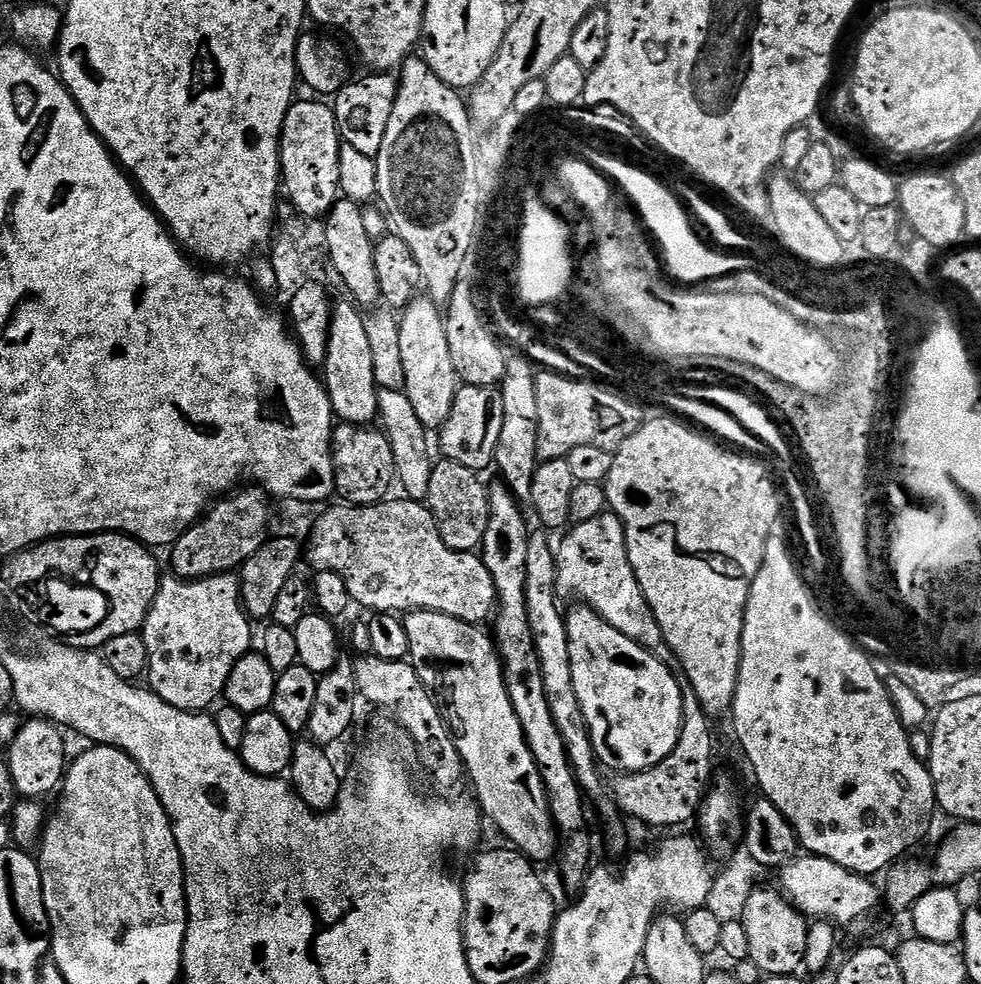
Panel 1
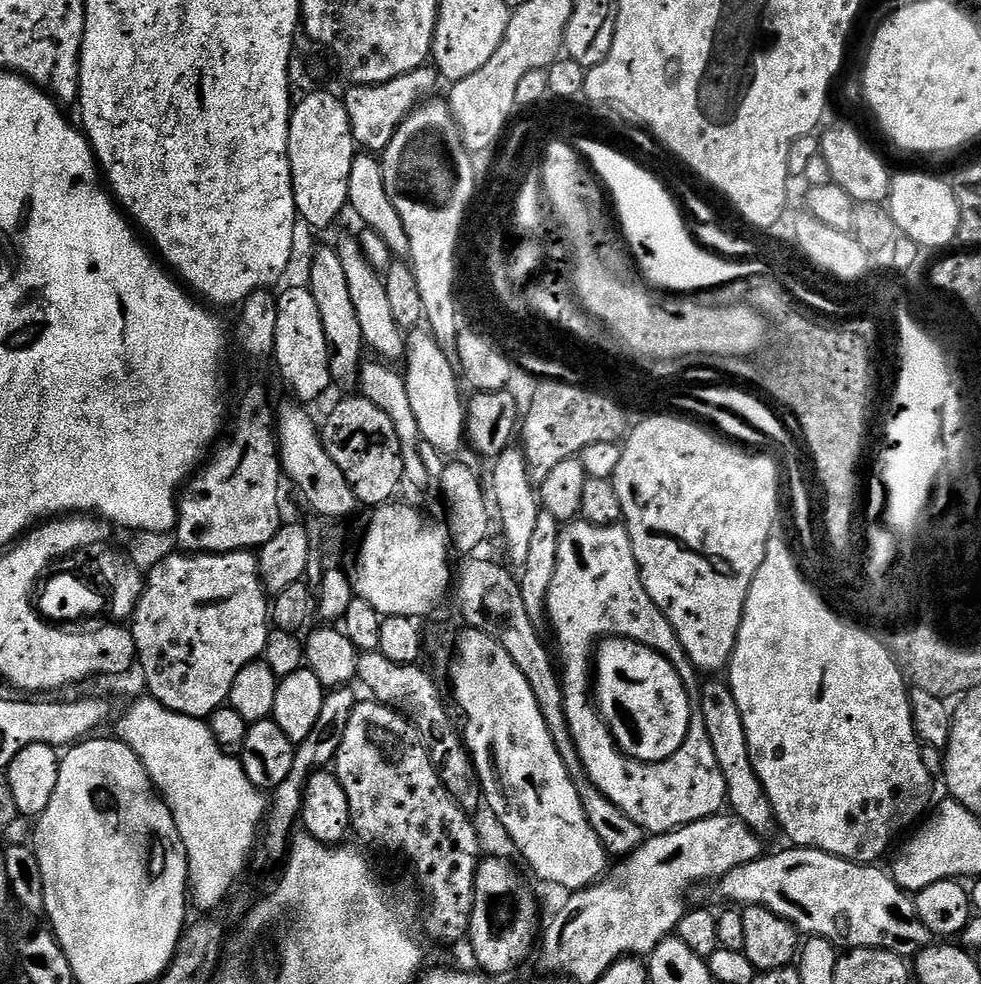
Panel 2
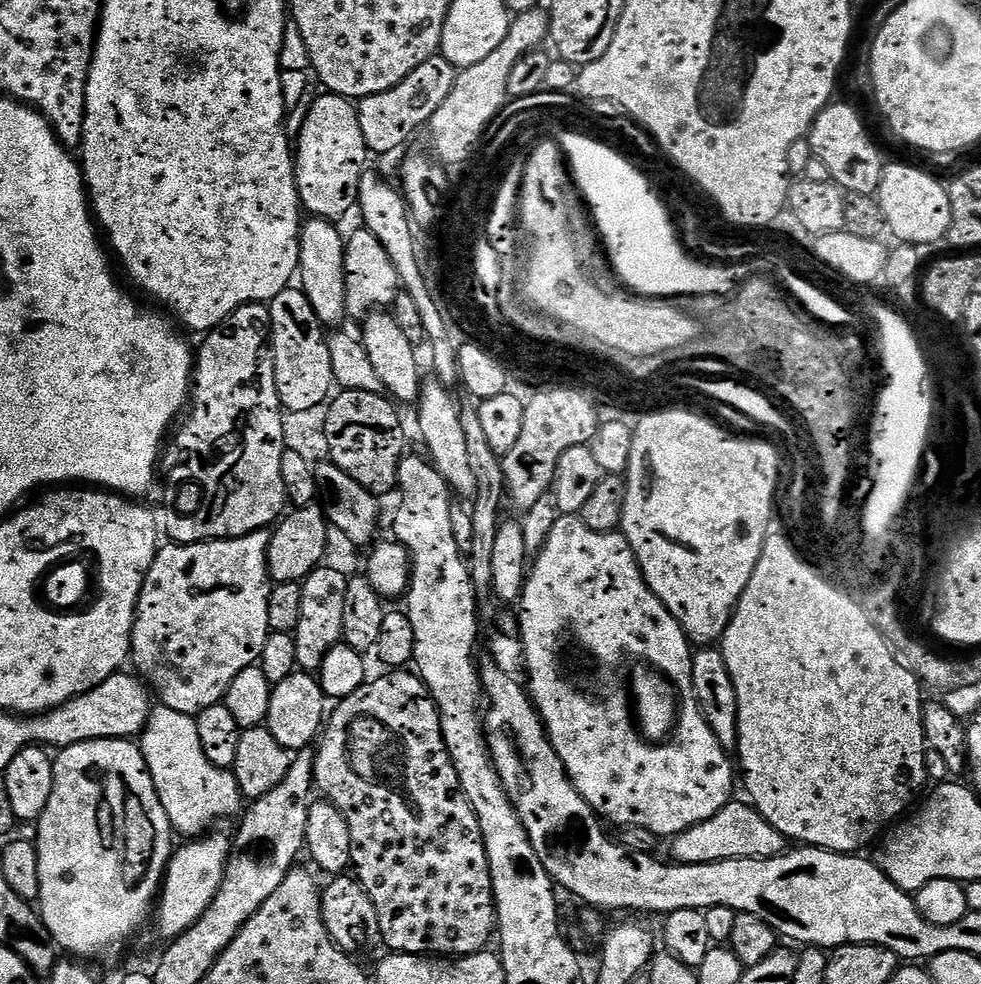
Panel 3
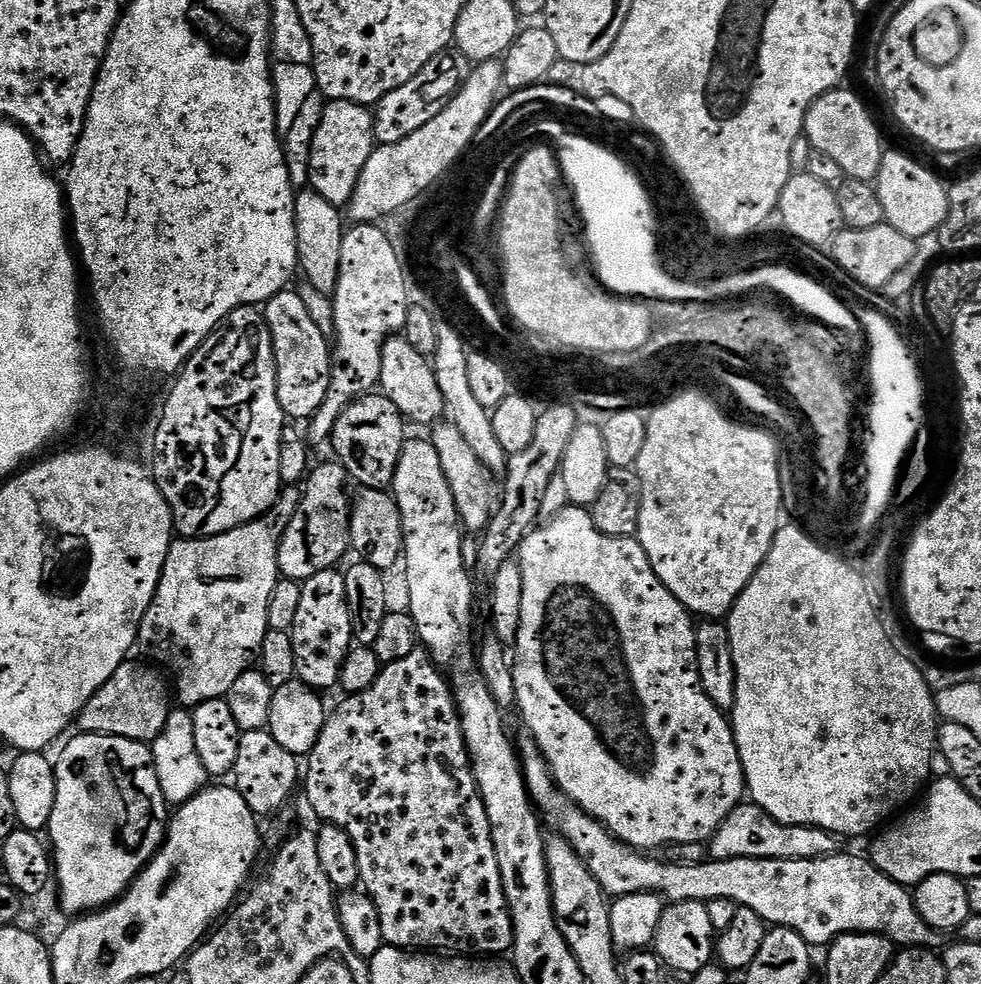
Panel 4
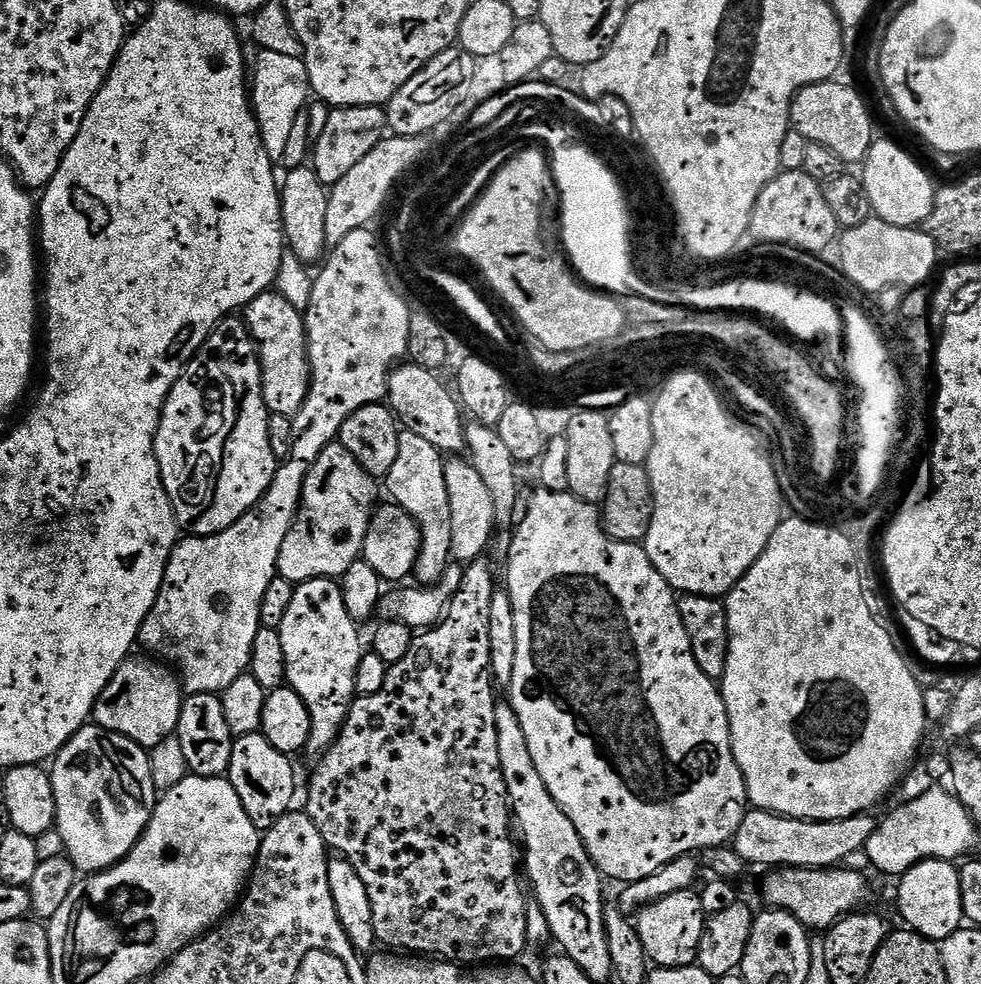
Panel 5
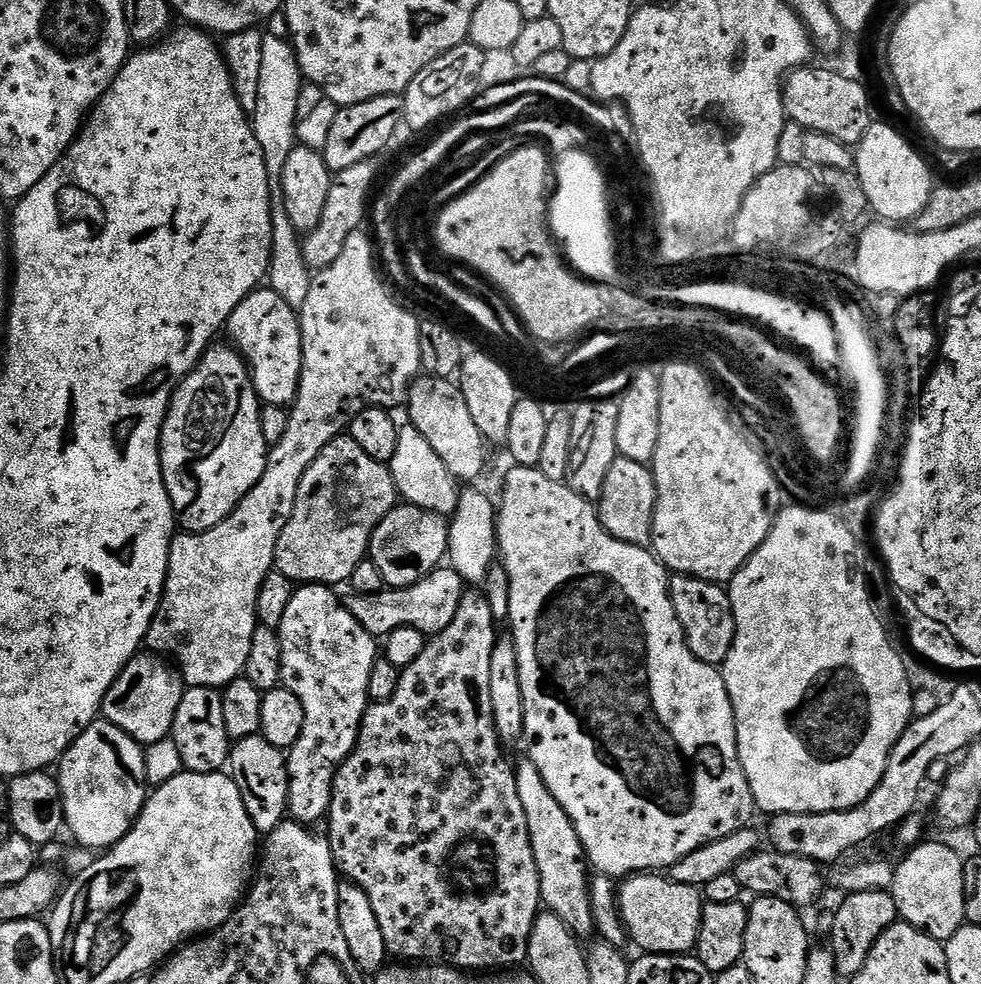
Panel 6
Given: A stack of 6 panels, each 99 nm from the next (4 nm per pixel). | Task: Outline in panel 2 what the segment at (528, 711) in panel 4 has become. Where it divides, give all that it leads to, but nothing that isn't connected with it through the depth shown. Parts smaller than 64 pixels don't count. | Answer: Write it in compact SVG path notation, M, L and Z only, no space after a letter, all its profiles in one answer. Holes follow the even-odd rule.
M577 519L575 522L568 522L560 529L560 541L558 542L558 566L554 566L554 578L548 587L548 597L546 598L546 624L552 627L552 632L556 635L556 648L560 651L560 660L558 656L558 675L560 684L564 692L564 706L566 722L569 723L570 734L573 736L574 746L577 747L579 758L581 758L582 766L585 767L585 772L589 776L590 782L602 794L614 804L623 814L626 814L638 826L644 829L648 834L659 834L661 832L673 832L675 828L686 826L690 822L698 822L707 816L715 816L725 807L728 791L726 790L726 782L722 778L722 770L718 766L718 758L714 758L714 746L710 746L710 734L706 734L706 722L702 722L702 714L699 710L693 711L692 721L688 727L686 734L686 742L682 742L682 746L670 758L666 758L657 764L643 764L640 760L631 760L629 756L624 755L619 750L611 750L608 752L608 744L610 748L610 733L608 725L599 718L594 718L594 708L590 703L590 657L593 655L594 649L599 641L605 638L623 638L633 640L635 644L641 644L647 648L653 648L659 656L666 657L667 660L674 666L674 670L678 670L678 674L682 677L685 684L692 686L697 683L698 670L690 662L690 658L686 654L686 650L682 646L682 642L678 642L678 634L674 634L674 630L670 626L670 622L664 617L664 611L661 610L650 598L650 594L646 594L644 583L640 577L640 567L634 558L634 546L630 542L630 534L627 527L623 523L611 524L610 526L594 526L586 521Z

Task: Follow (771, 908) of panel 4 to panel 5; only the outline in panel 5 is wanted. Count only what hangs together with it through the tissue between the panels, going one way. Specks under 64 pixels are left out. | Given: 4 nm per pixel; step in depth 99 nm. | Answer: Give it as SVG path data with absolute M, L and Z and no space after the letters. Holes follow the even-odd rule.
M847 867L835 868L785 868L772 870L764 880L765 905L781 912L788 912L809 930L827 930L846 916L863 909L868 900L868 884L856 872L847 872Z

